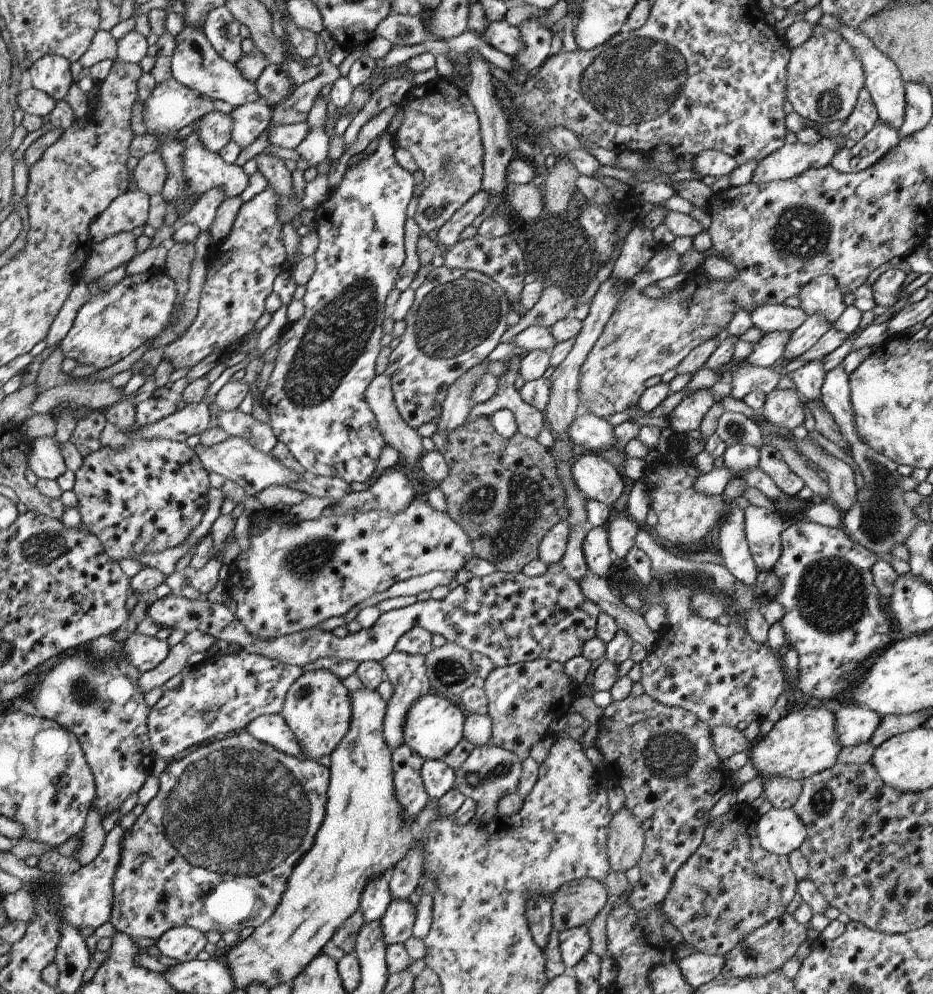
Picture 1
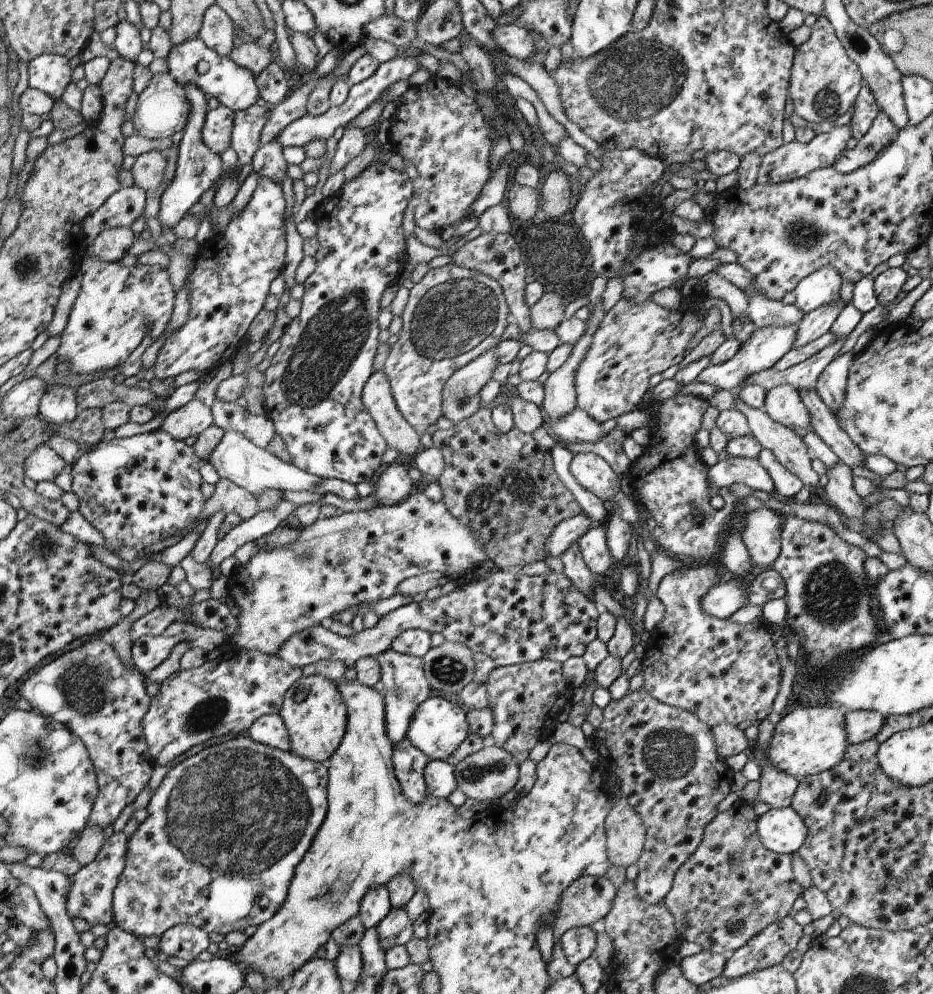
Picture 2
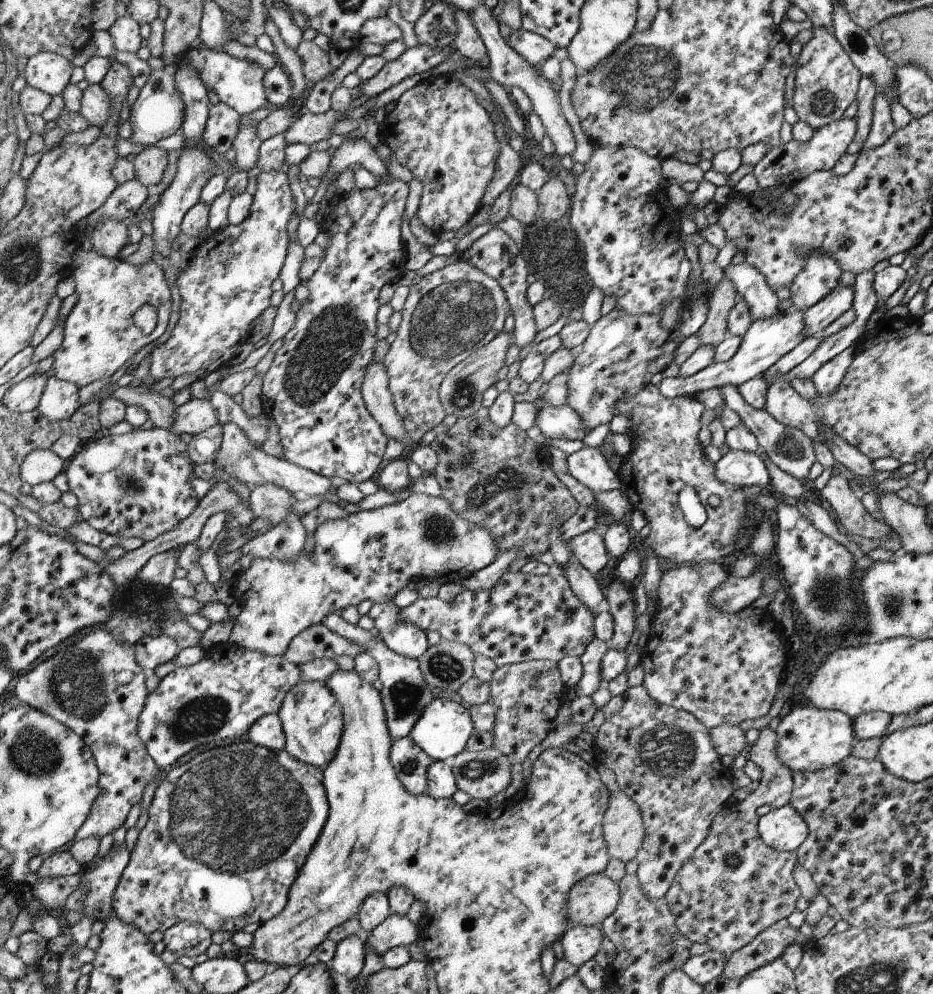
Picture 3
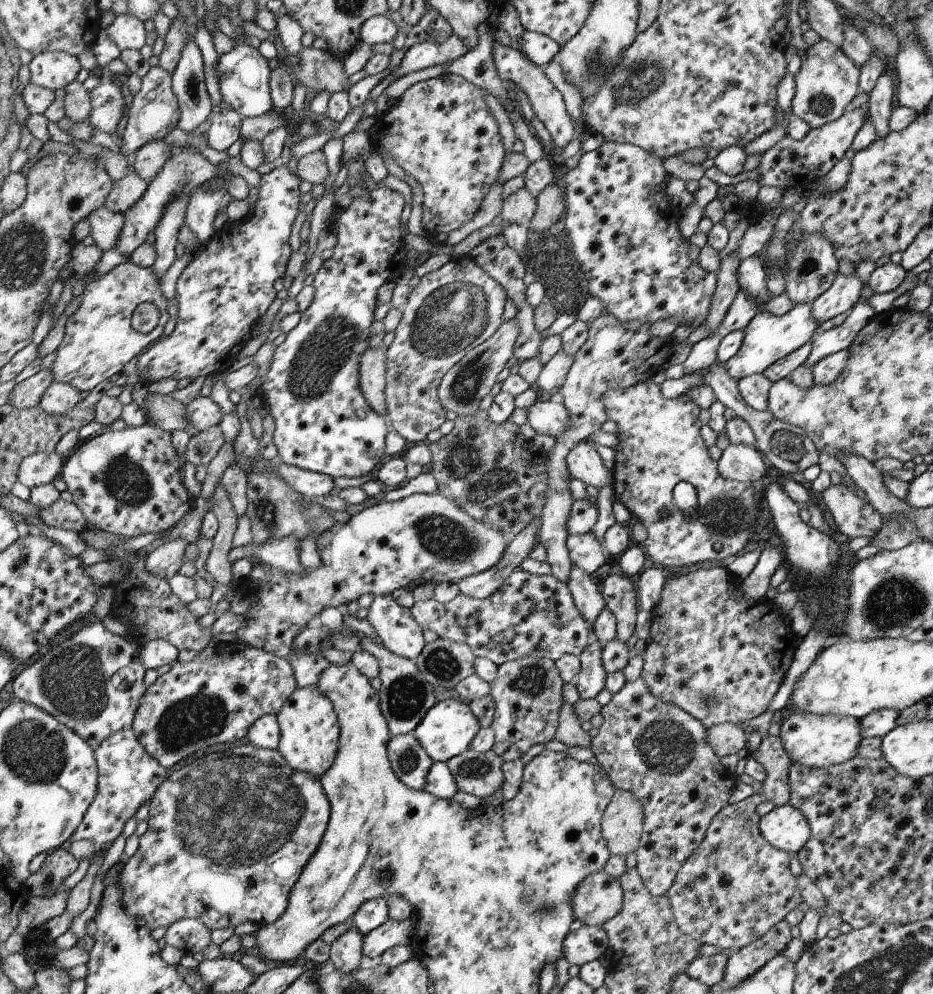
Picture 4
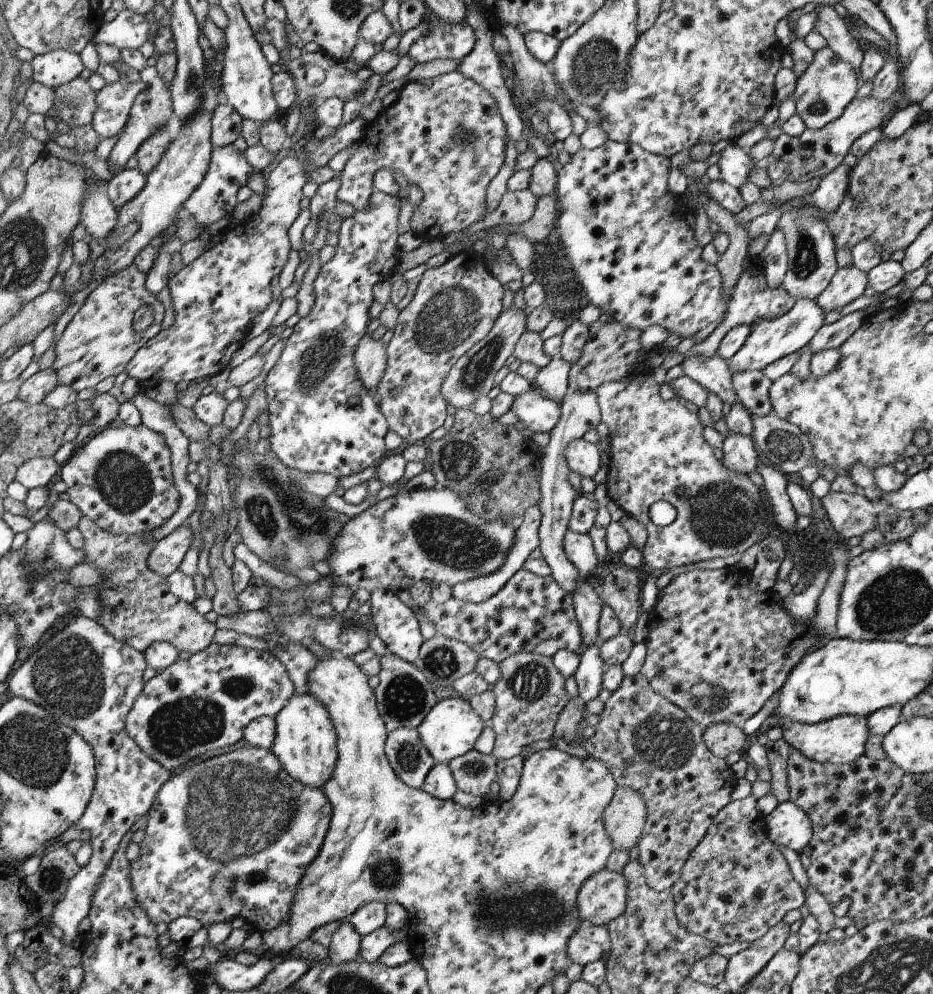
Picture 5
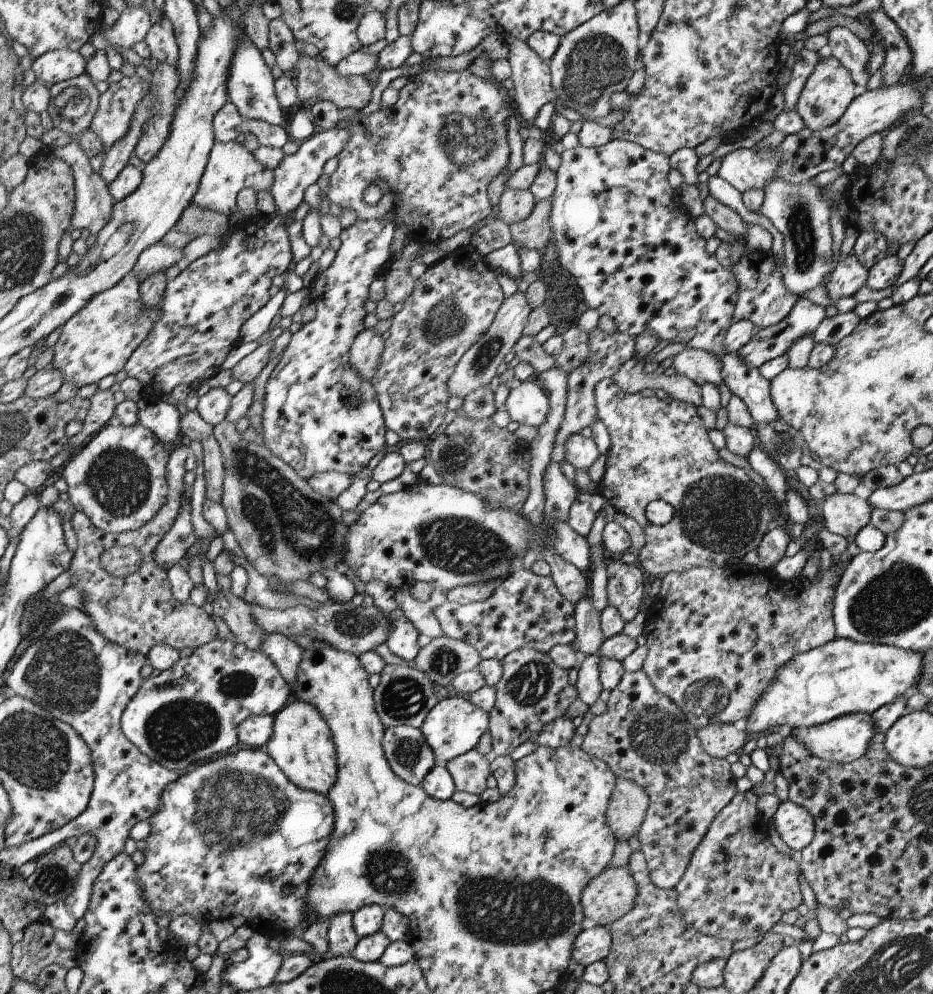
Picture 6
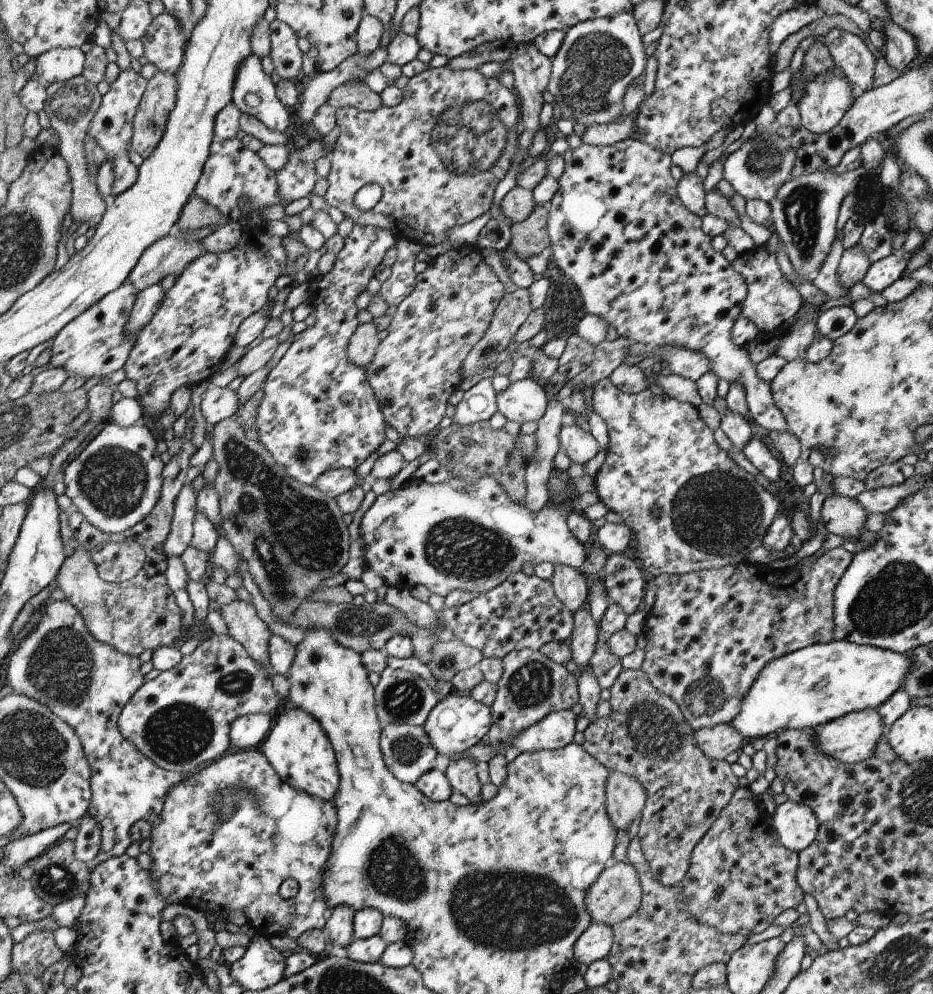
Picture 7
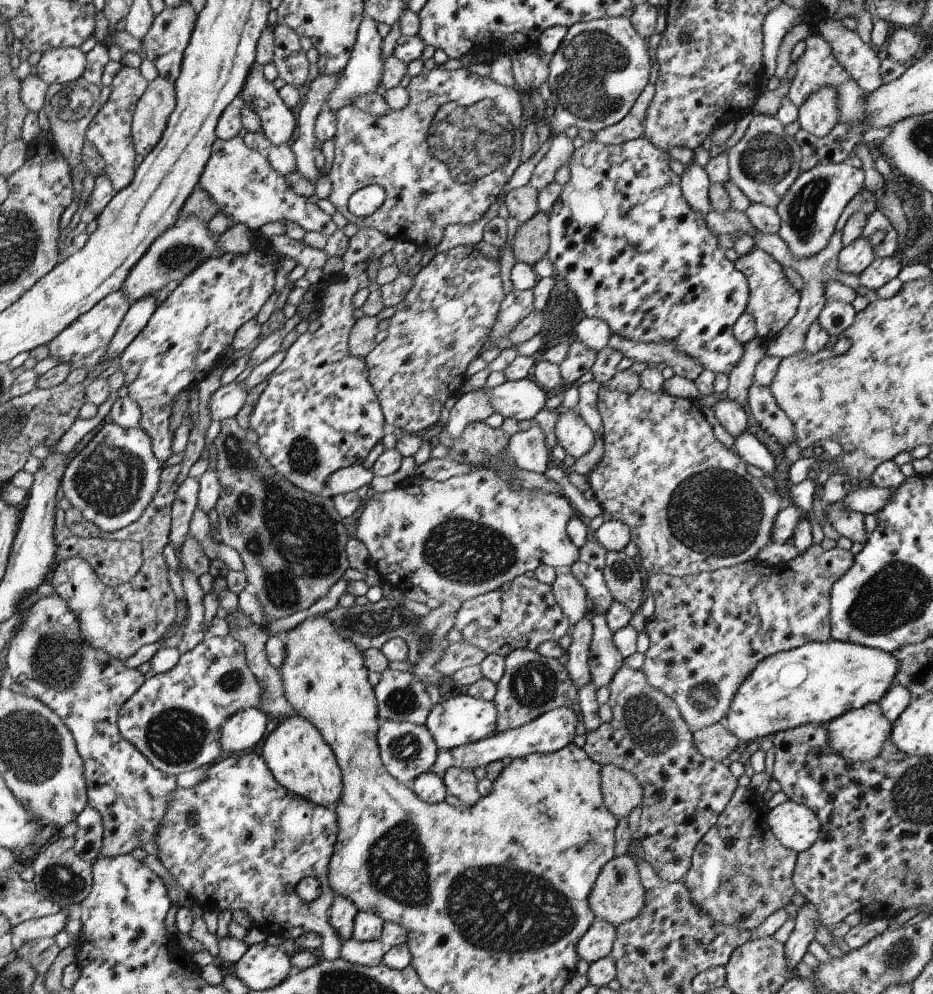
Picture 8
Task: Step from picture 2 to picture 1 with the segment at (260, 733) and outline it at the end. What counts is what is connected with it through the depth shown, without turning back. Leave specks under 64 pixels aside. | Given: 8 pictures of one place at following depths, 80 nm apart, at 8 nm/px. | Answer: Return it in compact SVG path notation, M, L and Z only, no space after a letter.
M260 715L247 726L247 730L260 742L271 744L284 754L306 757L295 731L282 715Z

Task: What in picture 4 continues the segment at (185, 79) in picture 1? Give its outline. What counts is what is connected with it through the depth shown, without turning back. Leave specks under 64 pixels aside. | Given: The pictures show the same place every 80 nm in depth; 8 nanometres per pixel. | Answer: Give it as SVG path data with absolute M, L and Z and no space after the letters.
M235 41L235 47L229 53L222 53L217 60L217 74L219 78L220 92L223 96L223 100L226 101L234 110L238 111L243 118L245 117L266 117L272 118L272 109L274 104L271 97L271 67L260 53L259 49L252 48L248 44Z

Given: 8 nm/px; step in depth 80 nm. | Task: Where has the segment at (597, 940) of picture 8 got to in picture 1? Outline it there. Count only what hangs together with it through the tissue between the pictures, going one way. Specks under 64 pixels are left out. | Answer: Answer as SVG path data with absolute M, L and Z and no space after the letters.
M585 925L568 929L559 934L561 959L571 971L591 950L591 938Z

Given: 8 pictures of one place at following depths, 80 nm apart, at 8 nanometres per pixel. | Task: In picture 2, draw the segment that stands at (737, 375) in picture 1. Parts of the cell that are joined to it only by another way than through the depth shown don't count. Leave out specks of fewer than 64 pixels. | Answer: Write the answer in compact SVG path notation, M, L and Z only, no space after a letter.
M841 336L834 344L826 346L826 348L823 348L818 354L811 356L803 363L798 363L797 365L787 368L785 371L769 373L768 370L764 370L759 373L751 374L745 378L742 386L758 385L769 391L778 385L787 384L796 387L798 390L815 390L820 374L822 374L826 366L836 358L836 354L838 354L838 351L842 348L842 343L847 337L848 336Z

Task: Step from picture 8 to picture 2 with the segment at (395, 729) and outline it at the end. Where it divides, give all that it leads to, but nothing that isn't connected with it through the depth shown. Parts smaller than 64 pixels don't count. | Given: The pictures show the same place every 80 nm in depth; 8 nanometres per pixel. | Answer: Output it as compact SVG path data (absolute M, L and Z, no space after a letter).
M408 739L401 740L394 747L395 774L403 794L410 802L421 803L428 795L424 772L431 758Z

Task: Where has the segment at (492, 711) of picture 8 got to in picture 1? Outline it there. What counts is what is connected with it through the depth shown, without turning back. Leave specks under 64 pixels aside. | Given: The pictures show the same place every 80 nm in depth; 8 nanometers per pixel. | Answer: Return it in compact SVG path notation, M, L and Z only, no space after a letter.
M429 693L420 697L411 704L406 716L403 742L426 760L441 759L462 740L464 714L444 697Z

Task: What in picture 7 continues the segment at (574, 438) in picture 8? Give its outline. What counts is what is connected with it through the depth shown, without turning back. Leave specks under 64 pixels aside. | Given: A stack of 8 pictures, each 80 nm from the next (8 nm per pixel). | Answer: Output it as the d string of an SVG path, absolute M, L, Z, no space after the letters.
M567 420L559 434L559 450L564 451L571 462L583 465L598 454L598 442L574 421Z

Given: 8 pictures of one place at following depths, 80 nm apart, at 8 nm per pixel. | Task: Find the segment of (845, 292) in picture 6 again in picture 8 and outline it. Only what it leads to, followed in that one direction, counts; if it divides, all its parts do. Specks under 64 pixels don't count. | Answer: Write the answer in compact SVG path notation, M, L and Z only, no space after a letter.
M860 236L843 247L838 255L838 270L844 274L859 275L875 261L876 252L870 238Z

